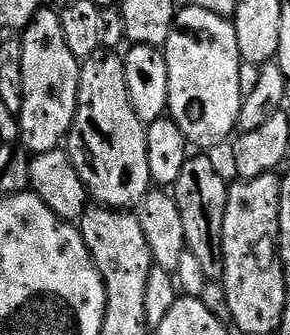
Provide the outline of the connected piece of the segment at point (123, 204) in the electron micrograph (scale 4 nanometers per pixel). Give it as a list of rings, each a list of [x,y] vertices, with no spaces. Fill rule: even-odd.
[[[106,49],[82,60],[79,68],[79,108],[75,114],[75,123],[65,140],[65,150],[84,186],[87,194],[96,204],[116,211],[131,211],[138,208],[147,192],[152,190],[149,173],[149,153],[147,152],[147,129],[133,113],[129,101],[129,89],[125,85],[125,65],[123,55],[114,55]]]

